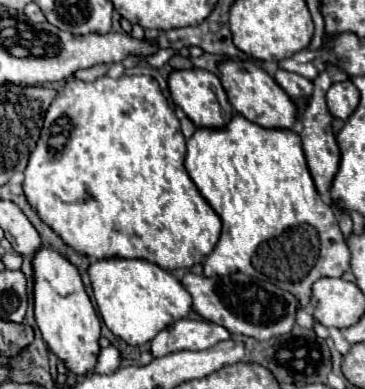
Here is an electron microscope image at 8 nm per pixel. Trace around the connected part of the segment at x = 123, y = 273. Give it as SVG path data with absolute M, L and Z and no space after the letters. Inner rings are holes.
M101 258L87 268L99 314L107 328L129 344L143 346L161 330L191 314L191 296L167 270L147 260Z

